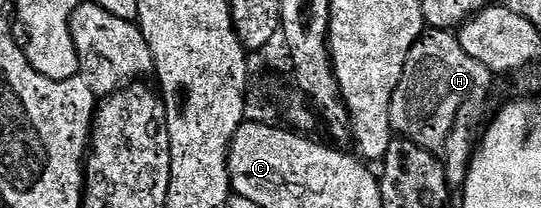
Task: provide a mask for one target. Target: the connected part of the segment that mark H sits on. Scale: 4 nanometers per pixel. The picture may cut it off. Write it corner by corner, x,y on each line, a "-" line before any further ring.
428,29
416,42
405,60
405,72
393,92
391,101
391,129
400,138
407,138
421,148
425,148
445,168
447,183
453,188
462,188
467,179
467,168
471,164
473,147
477,142
479,121
491,94
493,75
481,60
473,60
465,48
461,48
458,37
446,30

